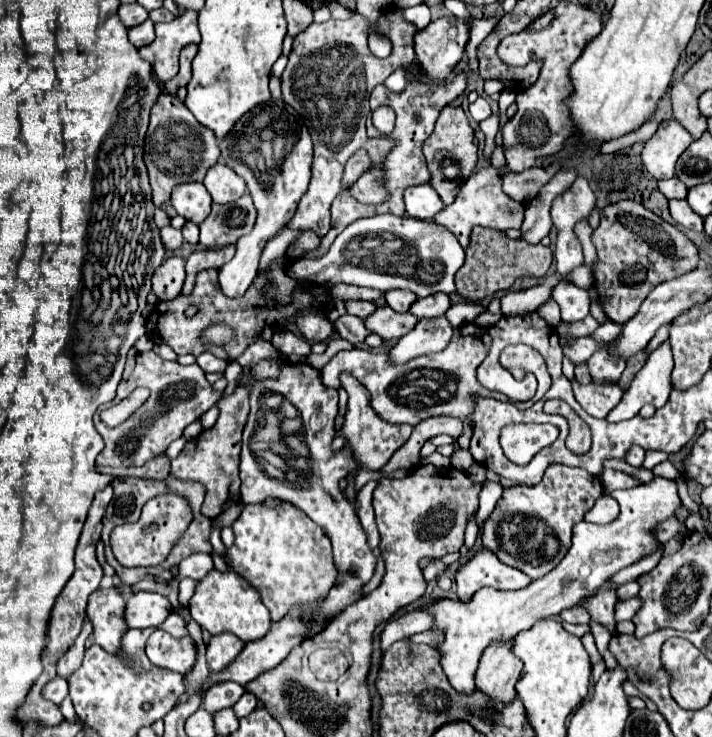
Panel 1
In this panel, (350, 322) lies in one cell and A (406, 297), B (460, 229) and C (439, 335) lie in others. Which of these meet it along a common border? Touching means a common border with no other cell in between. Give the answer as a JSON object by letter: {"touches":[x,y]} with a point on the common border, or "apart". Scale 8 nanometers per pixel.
{"A":"apart","B":"apart","C":"apart"}

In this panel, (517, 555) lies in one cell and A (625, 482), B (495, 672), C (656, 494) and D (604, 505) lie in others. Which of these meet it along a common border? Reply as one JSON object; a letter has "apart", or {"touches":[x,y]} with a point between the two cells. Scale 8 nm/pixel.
{"A":{"touches":[602,484]},"B":"apart","C":{"touches":[572,534]},"D":{"touches":[592,507]}}

